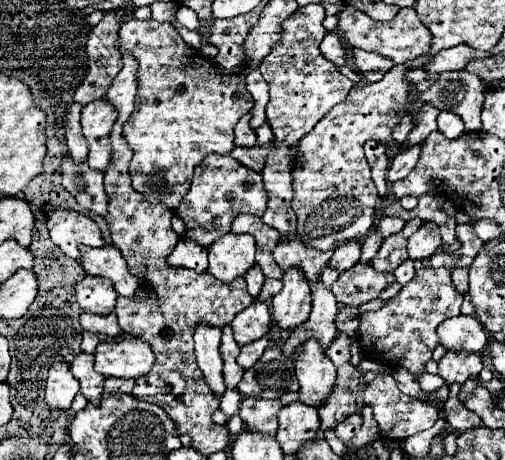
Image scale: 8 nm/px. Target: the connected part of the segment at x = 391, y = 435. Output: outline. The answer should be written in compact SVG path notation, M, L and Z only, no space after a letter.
M377 375L365 389L365 403L373 409L375 413L375 421L379 423L381 429L381 437L389 439L389 441L403 441L419 431L431 429L435 425L435 421L439 419L439 411L435 405L423 403L423 401L413 401L411 397L403 395L393 379L393 375Z

